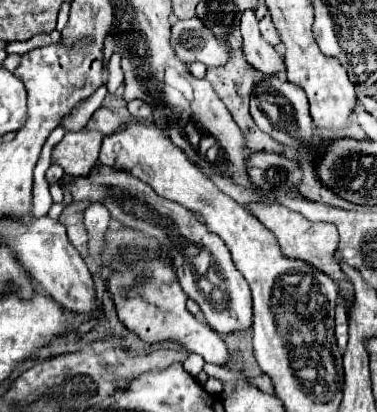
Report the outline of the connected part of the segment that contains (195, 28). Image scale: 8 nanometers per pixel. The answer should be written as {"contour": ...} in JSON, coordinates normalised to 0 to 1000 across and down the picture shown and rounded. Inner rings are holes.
{"contour":[[[523,39],[469,53],[454,78],[454,107],[491,155],[538,150],[544,160],[592,160],[613,141],[602,102],[570,92]]]}

